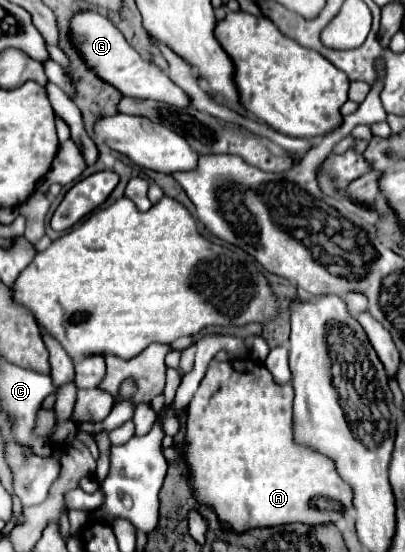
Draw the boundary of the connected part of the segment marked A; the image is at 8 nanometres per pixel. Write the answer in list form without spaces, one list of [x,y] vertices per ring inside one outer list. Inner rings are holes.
[[[211,360],[209,362],[209,368],[203,376],[203,380],[193,396],[193,400],[187,407],[187,421],[185,432],[185,444],[183,448],[167,448],[165,450],[165,458],[167,460],[181,460],[184,459],[189,468],[191,468],[191,484],[195,486],[193,488],[193,494],[199,502],[203,504],[209,504],[213,506],[213,510],[217,512],[219,520],[229,526],[233,532],[247,532],[251,528],[267,528],[267,526],[281,526],[281,524],[291,524],[291,522],[301,522],[301,524],[329,524],[329,522],[337,522],[345,510],[353,508],[353,496],[351,496],[351,486],[347,482],[341,480],[341,476],[335,472],[335,464],[329,456],[323,456],[321,452],[315,452],[313,448],[307,448],[307,446],[301,446],[293,440],[293,388],[291,388],[291,382],[287,384],[275,384],[271,372],[267,372],[265,364],[261,362],[255,362],[255,360],[229,360],[229,362],[217,362],[217,360]]]

